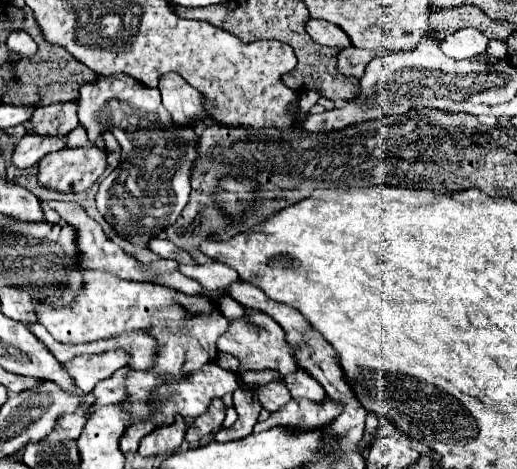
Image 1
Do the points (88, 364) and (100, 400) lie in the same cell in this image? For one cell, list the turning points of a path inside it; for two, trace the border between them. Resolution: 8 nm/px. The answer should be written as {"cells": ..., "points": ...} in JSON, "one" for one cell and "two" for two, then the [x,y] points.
{"cells":"two","points":[[92,393],[94,387],[98,385],[99,382],[102,382],[103,380],[110,378],[116,371],[119,371],[119,368],[124,368],[128,365]]}

